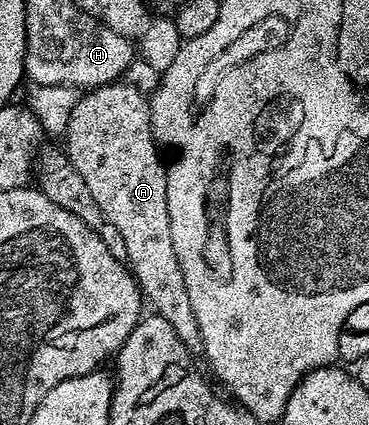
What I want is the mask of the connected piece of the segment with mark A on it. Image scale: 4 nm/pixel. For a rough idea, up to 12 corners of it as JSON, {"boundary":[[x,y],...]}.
{"boundary":[[78,97],[63,149],[127,244],[144,301],[202,353],[149,104]]}

